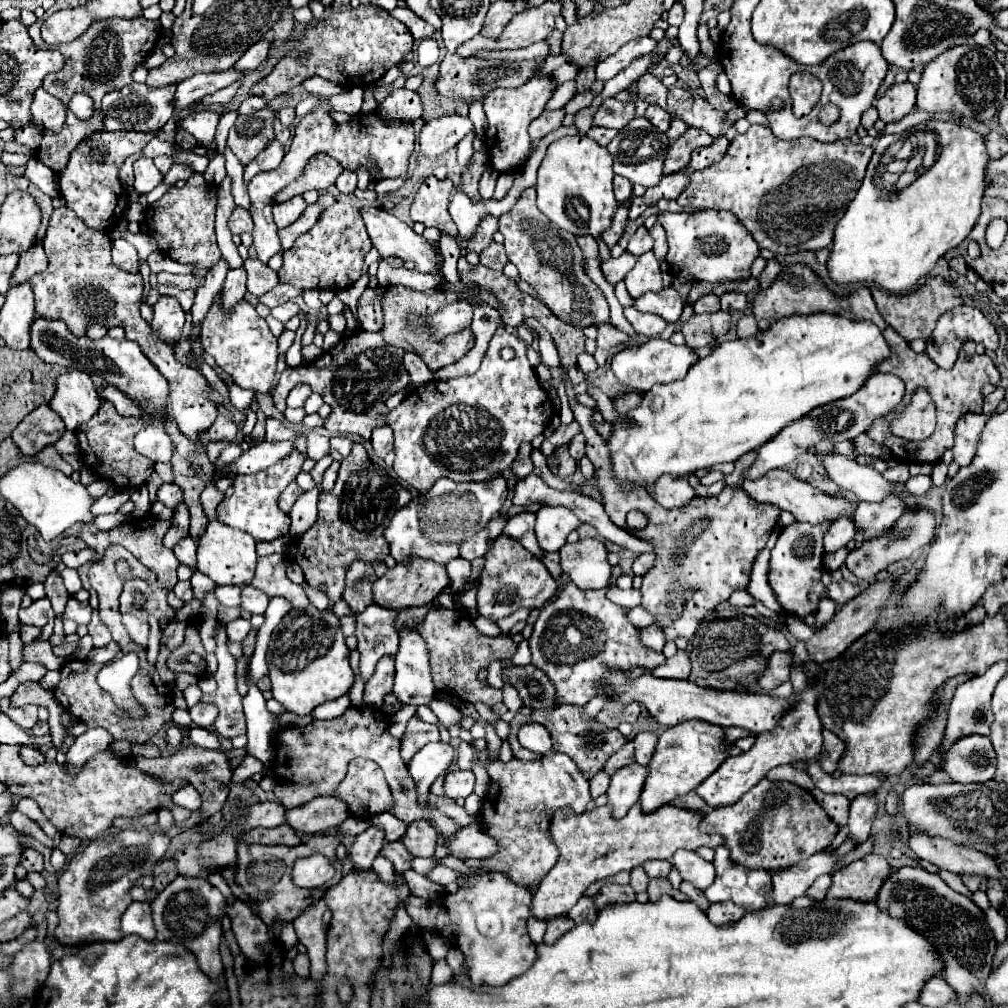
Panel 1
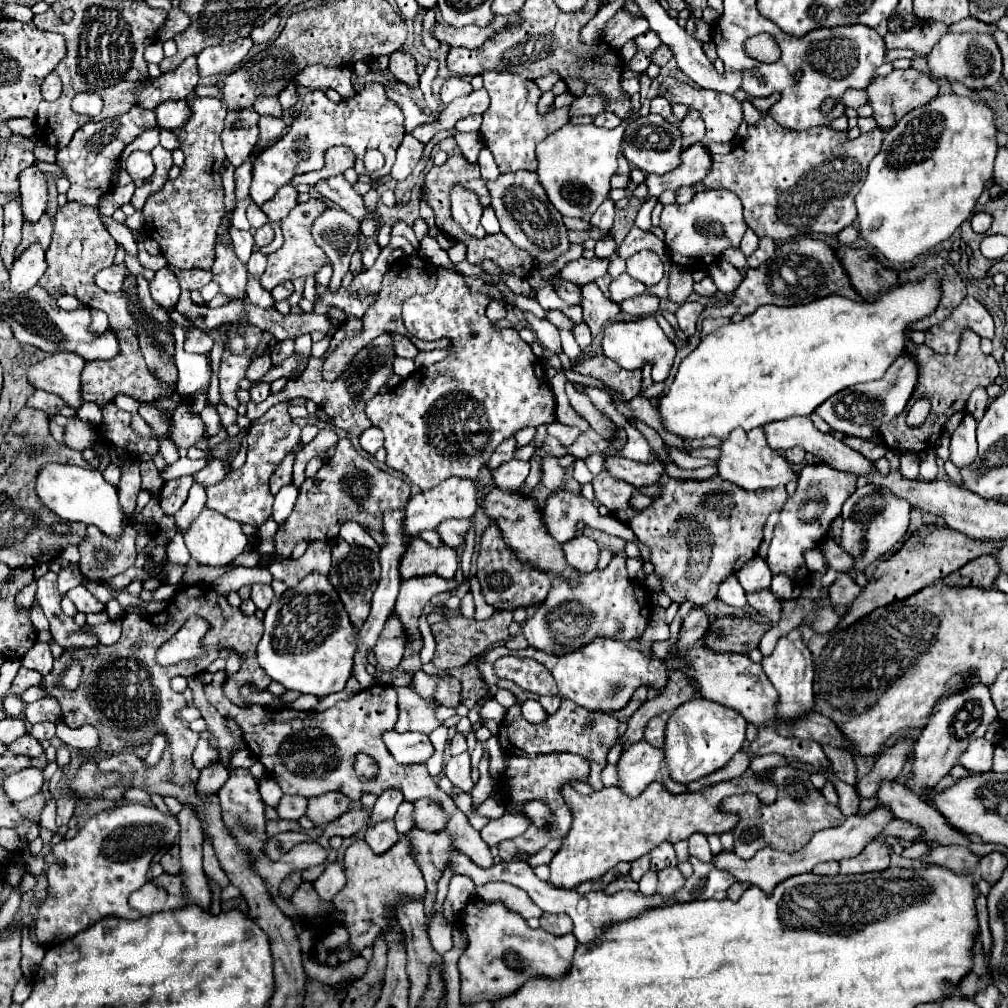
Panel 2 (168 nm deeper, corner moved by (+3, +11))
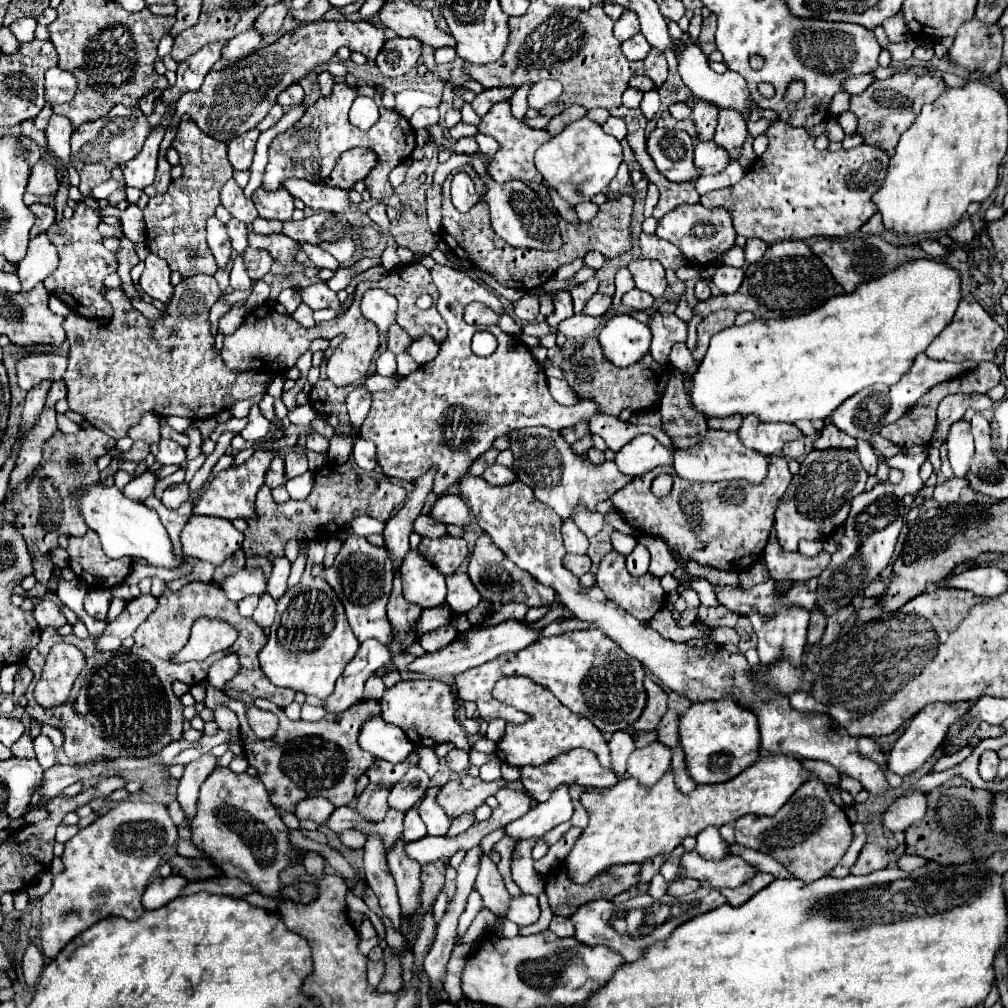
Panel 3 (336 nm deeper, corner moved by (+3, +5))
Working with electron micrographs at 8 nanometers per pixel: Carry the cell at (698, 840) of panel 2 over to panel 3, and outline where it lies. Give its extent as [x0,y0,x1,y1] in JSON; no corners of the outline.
[695,827,729,859]

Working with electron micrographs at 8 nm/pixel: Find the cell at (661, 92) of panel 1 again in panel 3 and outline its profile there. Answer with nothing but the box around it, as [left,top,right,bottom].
[713,109,747,159]

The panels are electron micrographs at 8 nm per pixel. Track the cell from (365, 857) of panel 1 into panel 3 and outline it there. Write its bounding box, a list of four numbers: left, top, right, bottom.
[389,767,429,811]

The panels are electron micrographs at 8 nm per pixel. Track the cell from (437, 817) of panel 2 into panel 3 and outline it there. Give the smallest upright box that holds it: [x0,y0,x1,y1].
[437,775,505,819]

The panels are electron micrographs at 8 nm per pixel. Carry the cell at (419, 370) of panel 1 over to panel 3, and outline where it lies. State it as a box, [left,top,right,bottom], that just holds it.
[387,323,411,355]

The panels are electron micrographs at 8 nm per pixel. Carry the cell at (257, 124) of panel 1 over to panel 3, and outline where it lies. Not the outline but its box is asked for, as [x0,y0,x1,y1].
[227,129,259,171]

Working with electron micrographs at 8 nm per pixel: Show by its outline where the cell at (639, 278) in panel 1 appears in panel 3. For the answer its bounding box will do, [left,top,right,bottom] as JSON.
[627,259,667,299]

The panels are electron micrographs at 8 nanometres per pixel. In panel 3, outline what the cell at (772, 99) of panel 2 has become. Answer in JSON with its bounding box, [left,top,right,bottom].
[701,119,889,245]

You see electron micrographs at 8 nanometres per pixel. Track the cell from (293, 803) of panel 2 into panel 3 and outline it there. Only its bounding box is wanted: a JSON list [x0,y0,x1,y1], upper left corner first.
[295,797,335,823]

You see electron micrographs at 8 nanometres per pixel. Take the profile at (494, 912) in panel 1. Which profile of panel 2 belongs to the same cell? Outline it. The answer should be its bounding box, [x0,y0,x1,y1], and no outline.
[459,899,577,1005]

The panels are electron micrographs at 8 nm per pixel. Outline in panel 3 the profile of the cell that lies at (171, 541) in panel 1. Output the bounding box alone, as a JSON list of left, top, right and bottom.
[161,481,189,509]

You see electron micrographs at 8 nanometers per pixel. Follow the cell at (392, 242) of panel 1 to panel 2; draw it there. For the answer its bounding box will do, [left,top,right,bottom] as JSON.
[313,175,365,221]

